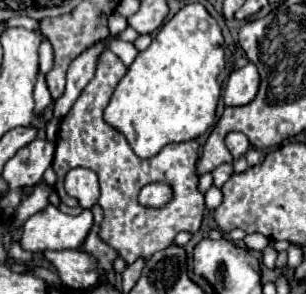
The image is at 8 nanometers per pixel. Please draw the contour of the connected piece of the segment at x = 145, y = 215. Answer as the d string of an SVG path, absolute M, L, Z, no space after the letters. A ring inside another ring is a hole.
M109 48L99 54L93 80L85 86L69 114L61 120L59 138L55 142L55 158L51 166L57 174L55 192L59 194L61 202L70 207L76 207L79 203L63 190L63 178L67 172L77 166L91 168L93 172L97 172L101 186L99 206L105 212L99 236L109 246L113 246L127 264L133 264L139 256L151 258L155 252L171 246L173 238L179 232L195 234L203 220L205 202L203 194L197 190L195 176L195 162L199 158L197 140L167 144L157 156L143 160L131 150L125 136L103 120L103 110L109 104L109 98L119 80L125 76L125 72L127 66ZM151 182L167 182L173 186L173 198L165 208L143 208L137 202L139 190Z

